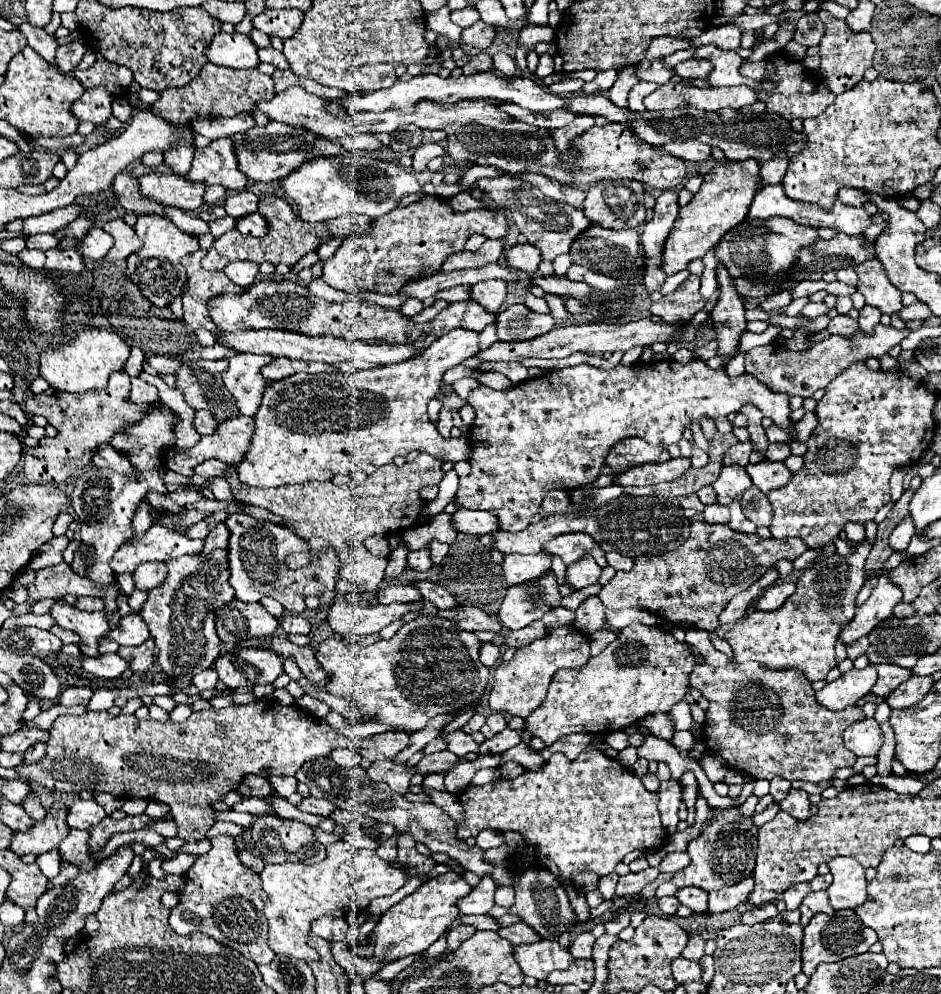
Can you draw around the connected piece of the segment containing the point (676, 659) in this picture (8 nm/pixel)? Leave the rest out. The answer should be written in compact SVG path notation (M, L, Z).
M633 622L617 634L617 640L613 640L601 654L593 656L585 666L575 670L557 670L545 700L529 718L525 718L525 730L541 738L545 746L551 746L559 738L565 738L573 732L605 736L623 730L641 722L649 714L667 712L673 704L683 700L689 686L689 672L693 672L693 668L695 656L685 648L685 644L679 644L671 634L665 634L659 628Z

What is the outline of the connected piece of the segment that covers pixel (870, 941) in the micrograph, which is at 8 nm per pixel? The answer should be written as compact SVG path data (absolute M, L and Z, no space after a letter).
M841 910L835 914L815 914L811 922L805 926L803 936L803 972L811 976L821 962L839 962L849 956L857 956L867 952L877 942L877 934L867 928L855 910Z

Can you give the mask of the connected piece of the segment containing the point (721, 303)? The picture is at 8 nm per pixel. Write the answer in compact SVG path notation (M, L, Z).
M721 262L717 264L717 284L719 284L719 300L711 312L711 320L721 322L721 330L717 330L719 356L733 356L739 346L739 336L745 332L745 308L741 296L737 292L735 280L725 272Z

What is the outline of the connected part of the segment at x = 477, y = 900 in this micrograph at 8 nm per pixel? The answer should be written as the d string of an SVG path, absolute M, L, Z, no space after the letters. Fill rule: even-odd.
M483 876L481 882L471 888L471 892L463 898L457 900L457 908L461 914L487 914L493 908L493 892L495 892L495 882L491 876Z

